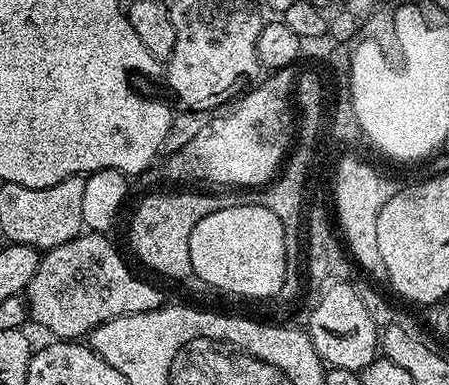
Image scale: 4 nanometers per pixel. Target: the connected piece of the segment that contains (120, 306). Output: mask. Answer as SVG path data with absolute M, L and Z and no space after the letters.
M85 231L40 258L38 271L26 290L26 304L34 322L56 339L84 339L102 323L131 313L145 313L162 304L160 293L152 285L139 281L116 254L107 236Z

